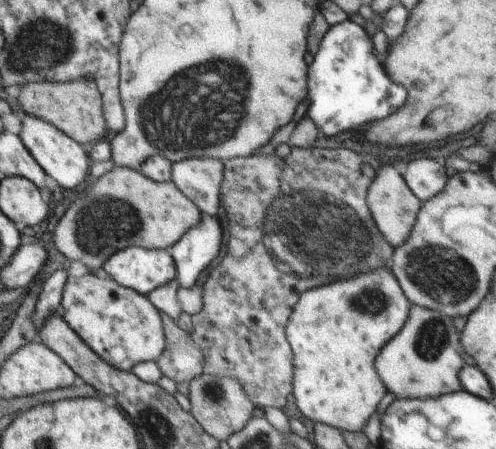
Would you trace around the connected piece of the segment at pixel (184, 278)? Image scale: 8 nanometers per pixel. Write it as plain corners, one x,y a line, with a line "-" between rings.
202,213
199,223
189,228
178,242
167,248
173,256
180,287
191,287
200,273
215,262
222,248
218,218

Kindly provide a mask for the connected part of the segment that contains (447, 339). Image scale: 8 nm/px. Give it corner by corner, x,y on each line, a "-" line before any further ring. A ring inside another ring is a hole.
412,305
403,329
376,356
376,370
395,398
433,399
463,390
459,372
470,362
463,357
462,352
461,332
454,325
454,318
429,308

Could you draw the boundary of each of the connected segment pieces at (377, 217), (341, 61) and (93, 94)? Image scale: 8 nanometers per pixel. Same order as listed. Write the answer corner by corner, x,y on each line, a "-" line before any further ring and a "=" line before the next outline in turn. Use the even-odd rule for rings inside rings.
384,166
378,172
378,176
372,182
372,188
368,192
368,208
372,218
386,242
394,249
403,245
409,239
411,230
416,224
421,204
421,200
406,184
403,175
400,176
392,166
=
350,19
332,25
326,31
320,50
308,68
308,116
326,136
354,132
364,124
386,118
404,104
406,90
386,76
374,52
372,39
366,35
362,26
=
90,74
73,81
25,84
17,99
26,114
47,120
87,148
104,139
107,124
103,115
103,98
95,78

